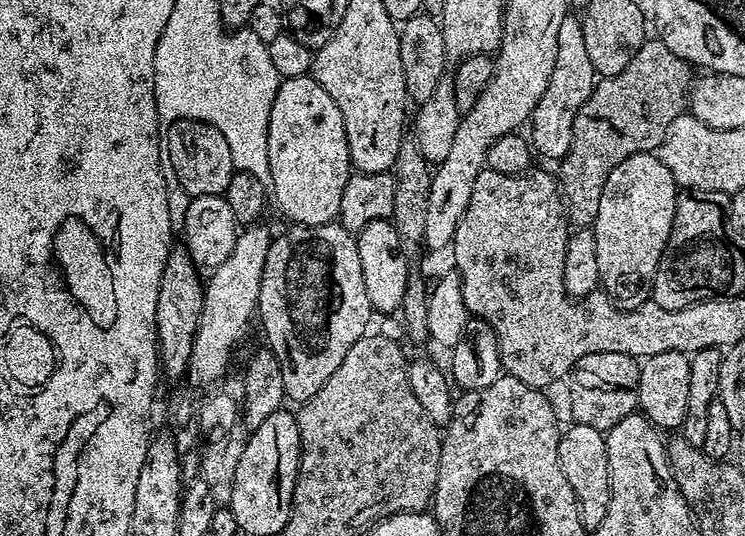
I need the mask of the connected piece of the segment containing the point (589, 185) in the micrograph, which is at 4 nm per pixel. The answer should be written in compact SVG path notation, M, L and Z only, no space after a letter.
M648 38L624 70L597 83L596 89L574 118L570 150L558 164L560 196L564 200L569 225L587 228L596 220L598 202L602 202L602 186L606 186L606 178L614 174L614 166L626 162L626 158L639 152L655 153L659 149L662 138L666 138L670 122L674 122L674 118L685 111L690 85L694 80L692 72L690 65L678 58L674 50L670 50L658 38Z

